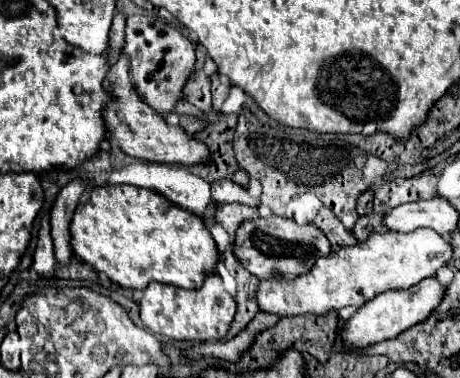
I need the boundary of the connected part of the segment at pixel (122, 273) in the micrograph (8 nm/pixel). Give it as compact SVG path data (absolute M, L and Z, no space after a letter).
M129 184L93 188L89 202L81 204L73 214L71 246L73 252L87 264L91 264L93 270L107 274L113 282L129 290L145 290L149 282L195 290L203 286L205 278L211 276L211 272L217 272L219 260L217 244L199 216L171 204L169 200L163 200L163 196L159 196L157 192L147 192L145 188L135 188Z

